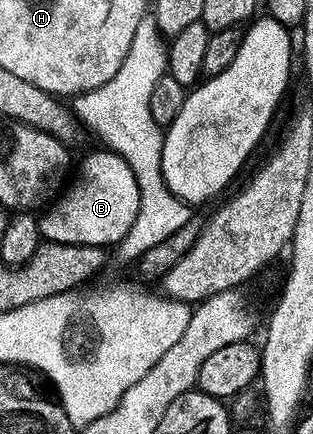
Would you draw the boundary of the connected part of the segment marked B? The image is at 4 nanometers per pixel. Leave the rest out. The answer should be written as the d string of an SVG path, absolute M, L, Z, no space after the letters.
M104 148L97 154L86 155L80 162L80 175L70 186L71 182L47 207L48 215L39 219L41 235L49 242L79 246L108 248L111 242L112 245L121 242L130 232L140 207L138 180L125 158Z

